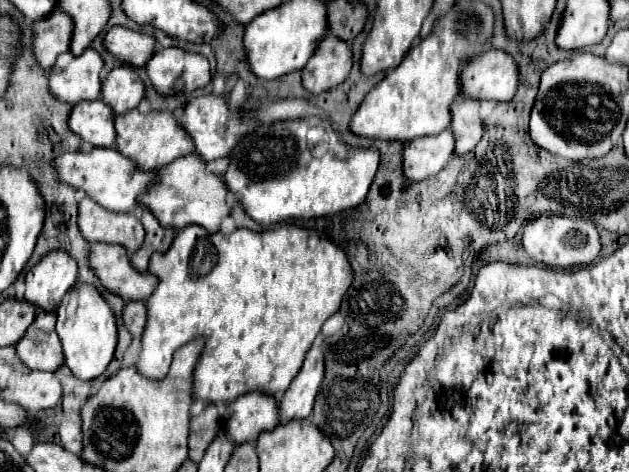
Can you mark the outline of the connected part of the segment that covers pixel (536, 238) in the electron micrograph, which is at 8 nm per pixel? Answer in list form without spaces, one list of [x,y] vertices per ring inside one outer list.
[[[544,213],[526,223],[524,235],[522,235],[522,245],[534,261],[538,261],[546,267],[552,267],[552,269],[590,265],[600,255],[600,249],[602,249],[600,235],[592,221],[570,219],[570,217],[560,217],[560,215],[552,215],[552,213]]]

